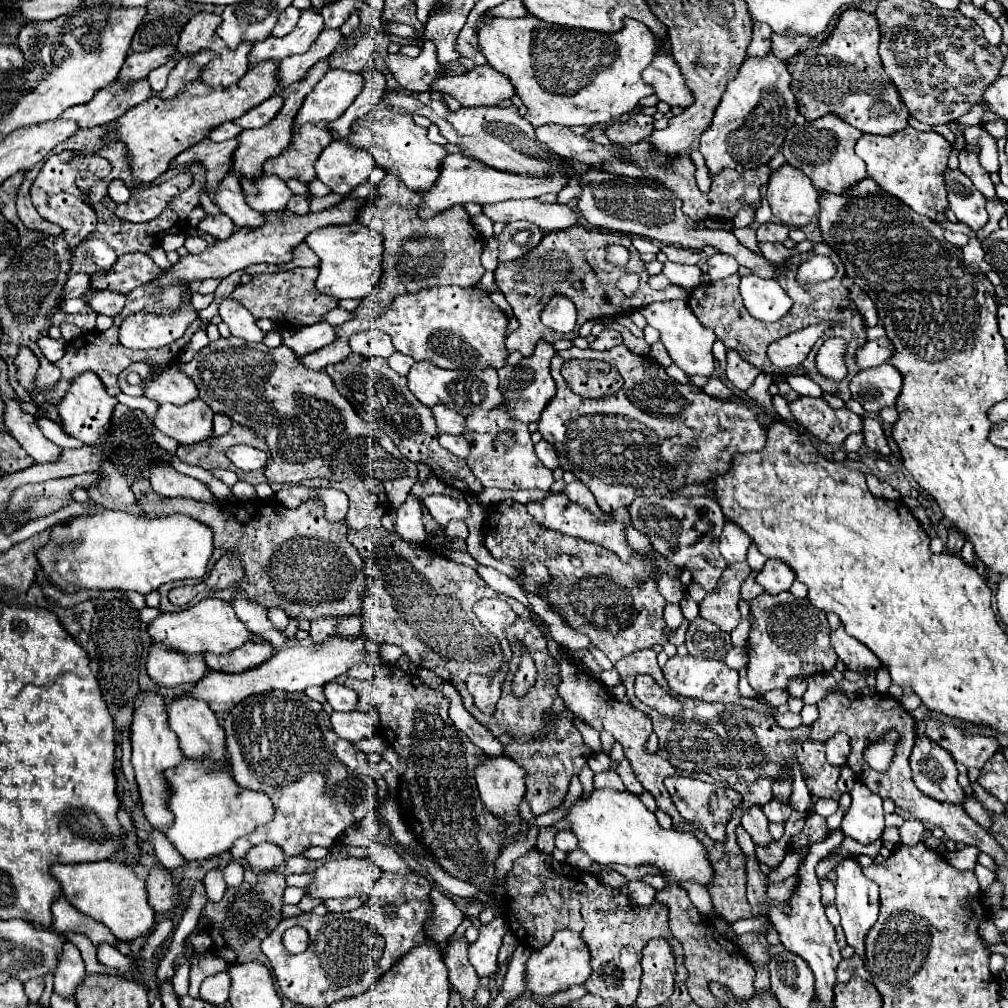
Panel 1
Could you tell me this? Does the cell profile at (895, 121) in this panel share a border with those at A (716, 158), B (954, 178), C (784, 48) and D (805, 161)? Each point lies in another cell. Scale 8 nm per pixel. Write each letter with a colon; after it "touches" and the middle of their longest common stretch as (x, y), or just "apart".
A: touches (791, 87)
B: apart
C: touches (798, 54)
D: touches (839, 118)

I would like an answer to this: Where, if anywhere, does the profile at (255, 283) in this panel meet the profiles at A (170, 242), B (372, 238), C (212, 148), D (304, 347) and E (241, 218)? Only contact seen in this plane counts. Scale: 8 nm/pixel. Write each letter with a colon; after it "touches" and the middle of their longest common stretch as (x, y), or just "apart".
A: apart
B: touches (320, 292)
C: apart
D: touches (300, 326)
E: apart

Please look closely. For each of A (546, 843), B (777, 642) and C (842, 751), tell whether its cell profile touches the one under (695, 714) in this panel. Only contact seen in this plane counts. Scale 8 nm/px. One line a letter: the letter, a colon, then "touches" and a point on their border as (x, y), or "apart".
A: apart
B: apart
C: touches (828, 759)

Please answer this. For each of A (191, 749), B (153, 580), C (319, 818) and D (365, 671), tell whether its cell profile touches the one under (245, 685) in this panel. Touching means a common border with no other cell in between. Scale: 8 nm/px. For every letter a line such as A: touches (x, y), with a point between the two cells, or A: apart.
A: touches (202, 701)
B: apart
C: touches (262, 692)
D: touches (354, 665)

